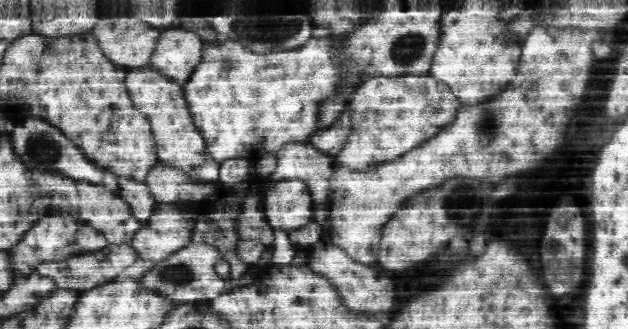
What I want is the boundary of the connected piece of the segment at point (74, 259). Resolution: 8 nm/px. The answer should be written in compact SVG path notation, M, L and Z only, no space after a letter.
M109 243L107 247L93 251L89 250L81 254L69 255L69 257L65 258L50 258L45 259L45 261L37 261L33 265L33 271L55 278L60 290L80 292L105 283L111 283L126 267L131 267L138 257L136 250L133 251L133 249L129 245L113 245L113 243Z

